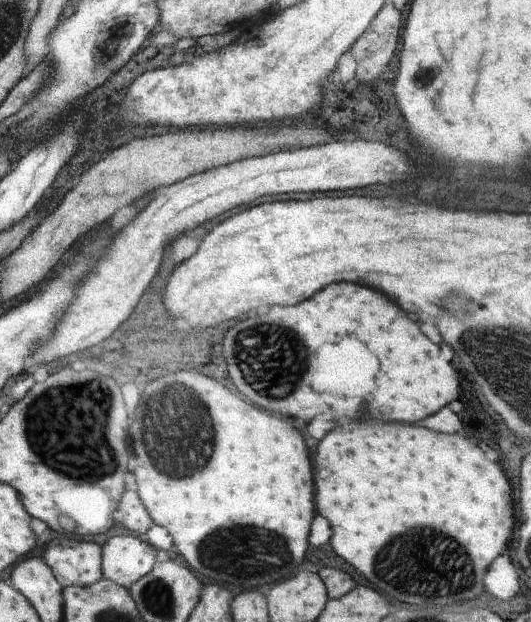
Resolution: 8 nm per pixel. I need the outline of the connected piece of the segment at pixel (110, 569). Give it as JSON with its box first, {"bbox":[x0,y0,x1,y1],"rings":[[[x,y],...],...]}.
{"bbox":[101,535,157,589],"rings":[[[116,535],[101,547],[103,578],[129,589],[156,565],[157,549],[138,537]]]}

